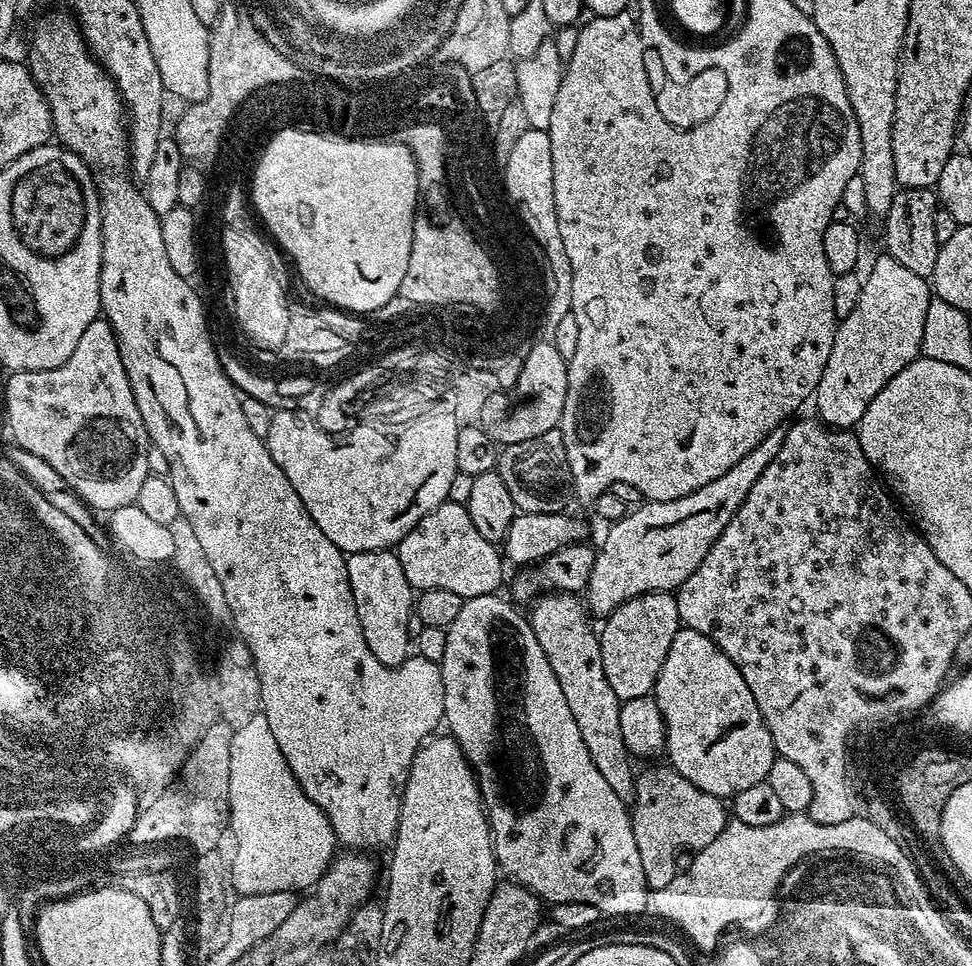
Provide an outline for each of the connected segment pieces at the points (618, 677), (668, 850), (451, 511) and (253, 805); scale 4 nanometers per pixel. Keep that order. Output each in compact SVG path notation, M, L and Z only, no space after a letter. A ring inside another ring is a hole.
M651 592L638 598L630 598L622 606L615 608L603 624L604 629L601 627L598 635L602 670L606 672L606 682L610 682L610 690L614 690L614 694L622 702L649 695L655 689L656 679L662 670L662 662L666 662L670 642L674 642L674 634L682 626L675 595L671 592Z
M670 766L663 767L648 768L641 776L639 773L635 777L636 803L630 808L634 840L638 842L638 852L642 854L642 868L646 874L649 889L652 890L670 886L670 882L678 875L676 859L679 858L680 852L686 851L687 848L699 850L710 846L710 842L714 842L714 838L722 834L722 830L730 819L729 809L721 797L706 794L706 790L698 790L694 782L682 778L682 774L678 774Z
M451 502L439 504L430 510L430 514L422 517L414 530L400 540L398 555L402 562L402 574L406 574L413 589L451 590L465 598L493 595L499 589L496 587L506 569L501 549L478 534L474 522L470 522L467 507Z
M257 714L250 718L250 722L246 722L246 726L235 729L229 746L227 789L228 823L232 830L232 840L236 843L236 853L232 852L230 856L235 863L233 889L241 896L262 896L278 891L300 894L315 886L320 875L328 871L338 841L328 815L306 795L294 778L282 750L278 750L270 722L266 722L263 714Z

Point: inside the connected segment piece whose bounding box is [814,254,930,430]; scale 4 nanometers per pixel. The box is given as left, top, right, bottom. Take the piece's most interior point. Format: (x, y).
(882, 335)

